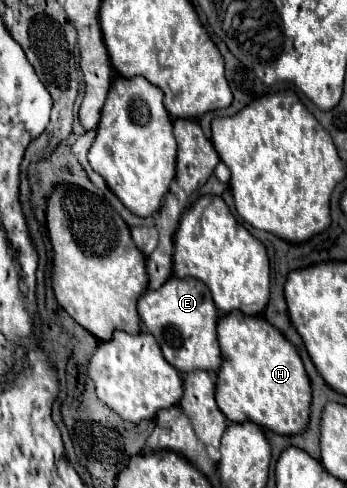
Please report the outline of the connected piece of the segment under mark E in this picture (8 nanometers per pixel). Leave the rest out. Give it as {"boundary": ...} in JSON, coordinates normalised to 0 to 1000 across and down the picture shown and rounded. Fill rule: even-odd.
{"boundary":[[[490,568],[473,580],[473,588],[450,596],[421,596],[398,613],[398,641],[421,674],[444,686],[450,703],[461,707],[473,736],[496,752],[507,752],[524,764],[553,756],[628,760],[640,744],[628,686],[622,686],[628,641],[599,588],[588,588],[576,572]]]}

